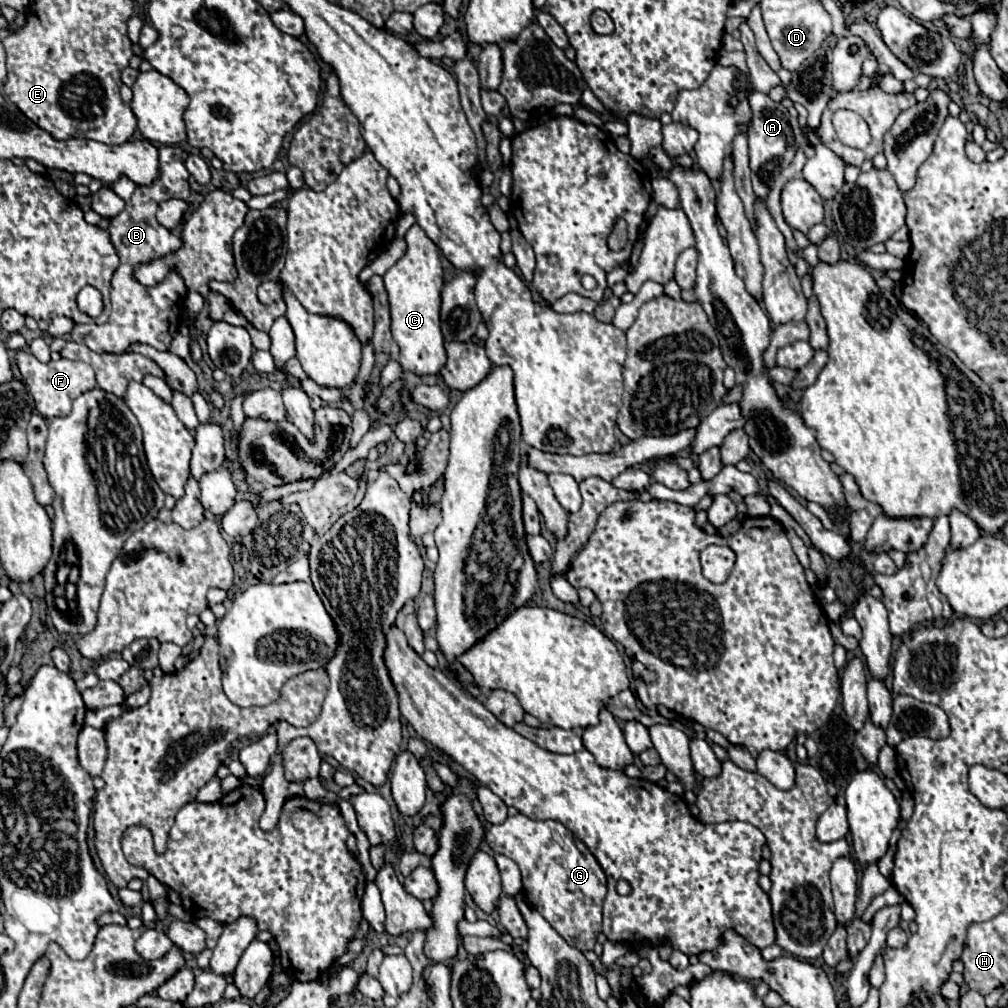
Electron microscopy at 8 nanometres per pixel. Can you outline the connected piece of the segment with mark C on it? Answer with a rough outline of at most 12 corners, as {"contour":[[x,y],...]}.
{"contour":[[418,225],[384,275],[402,371],[446,365],[440,249]]}

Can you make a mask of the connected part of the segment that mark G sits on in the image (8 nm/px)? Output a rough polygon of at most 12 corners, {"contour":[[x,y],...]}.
{"contour":[[558,821],[486,829],[524,895],[576,949],[602,933],[606,875]]}

